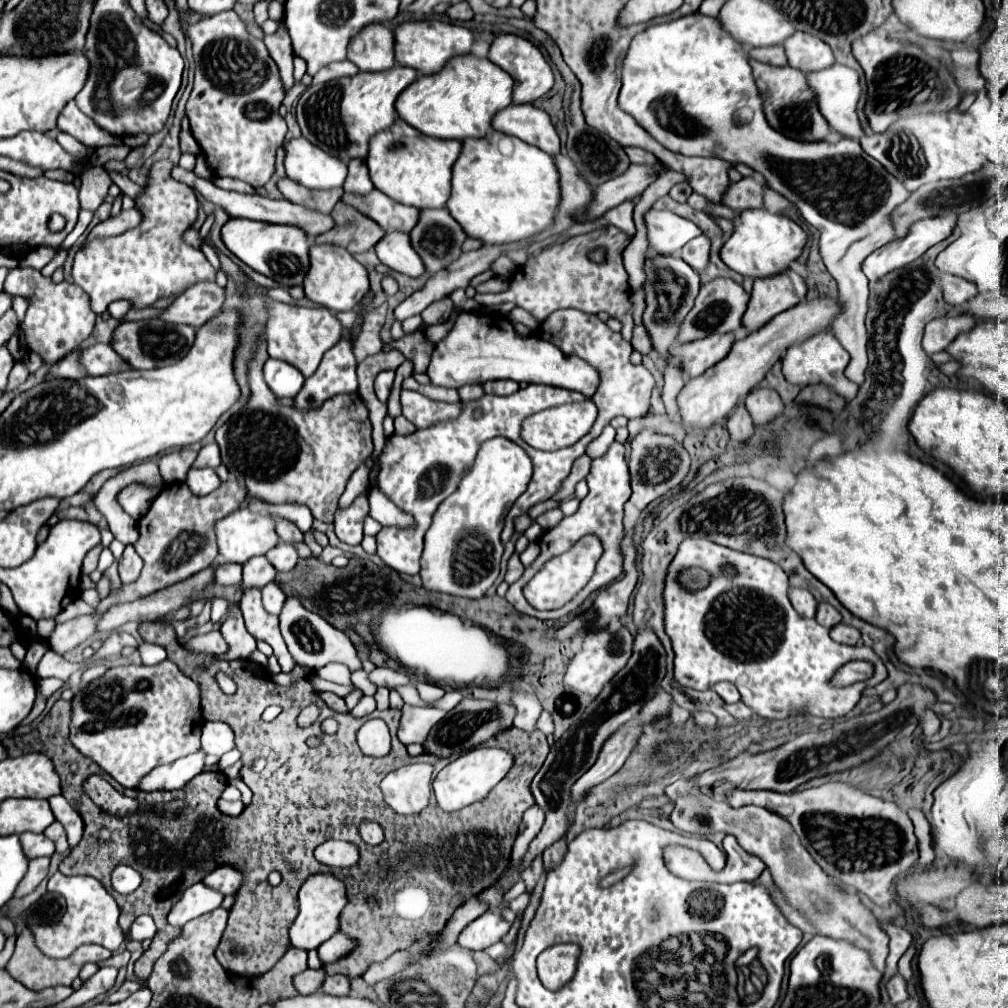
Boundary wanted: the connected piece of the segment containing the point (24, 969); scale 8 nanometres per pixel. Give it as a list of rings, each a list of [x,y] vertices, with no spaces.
[[[24,929],[18,939],[16,939],[16,949],[14,949],[14,955],[12,959],[8,961],[6,965],[6,971],[16,979],[20,981],[22,985],[26,985],[28,989],[34,989],[34,991],[40,991],[40,989],[46,989],[46,987],[54,987],[54,985],[70,985],[84,963],[98,963],[98,961],[104,961],[108,959],[112,953],[100,945],[82,945],[78,947],[68,959],[48,959],[44,953],[38,951],[38,947],[34,945],[34,935],[30,933],[30,929]]]

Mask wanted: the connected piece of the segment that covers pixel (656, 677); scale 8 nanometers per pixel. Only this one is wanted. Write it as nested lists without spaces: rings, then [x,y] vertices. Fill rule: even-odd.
[[[644,627],[642,631],[636,633],[636,641],[634,641],[634,653],[628,661],[628,665],[624,667],[624,671],[620,671],[616,675],[616,679],[612,679],[602,693],[586,707],[584,715],[580,721],[576,721],[550,749],[546,763],[542,765],[540,773],[534,777],[532,781],[532,793],[536,797],[536,803],[544,809],[546,813],[546,821],[544,827],[540,829],[540,833],[530,841],[528,851],[524,855],[524,859],[520,861],[518,867],[510,869],[506,867],[506,871],[502,873],[502,877],[498,879],[500,885],[508,885],[514,887],[516,881],[520,879],[520,873],[532,863],[532,859],[536,855],[540,855],[546,847],[550,847],[552,843],[556,843],[560,837],[566,835],[568,823],[566,823],[566,811],[568,811],[568,803],[570,803],[570,787],[596,763],[600,747],[604,745],[604,741],[616,733],[626,721],[634,719],[640,709],[644,707],[644,703],[648,703],[648,699],[652,699],[656,695],[656,691],[660,689],[660,683],[666,675],[666,651],[660,643],[660,639],[656,637],[656,633],[650,627]]]

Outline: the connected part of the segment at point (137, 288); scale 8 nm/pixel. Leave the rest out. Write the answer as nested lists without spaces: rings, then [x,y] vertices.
[[[156,161],[150,167],[144,193],[134,199],[142,221],[116,237],[92,239],[84,243],[74,257],[74,283],[80,285],[92,299],[92,309],[102,315],[112,301],[130,301],[132,309],[144,309],[158,299],[182,295],[188,287],[200,281],[214,281],[216,269],[208,263],[202,251],[182,241],[186,229],[198,217],[198,199],[192,187],[172,179],[172,163]]]

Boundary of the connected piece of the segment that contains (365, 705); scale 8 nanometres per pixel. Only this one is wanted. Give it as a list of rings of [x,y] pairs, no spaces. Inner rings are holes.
[[[364,697],[364,699],[350,711],[350,715],[352,715],[352,717],[366,717],[366,715],[370,715],[374,709],[376,709],[374,697]]]

